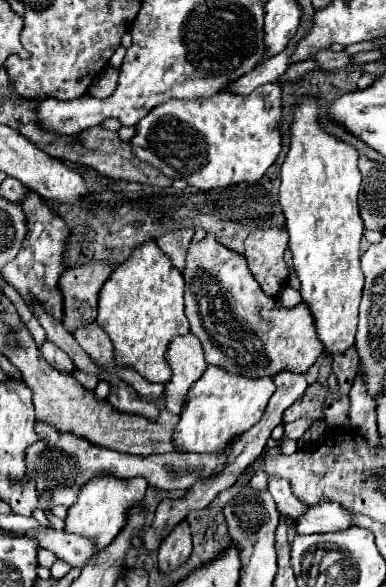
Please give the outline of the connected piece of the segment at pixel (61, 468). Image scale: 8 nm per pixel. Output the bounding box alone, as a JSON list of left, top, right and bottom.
[27,423,227,507]

